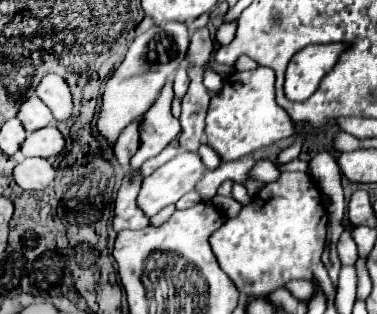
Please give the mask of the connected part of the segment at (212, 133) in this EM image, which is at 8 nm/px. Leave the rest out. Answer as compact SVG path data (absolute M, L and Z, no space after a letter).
M259 66L255 72L235 72L227 76L223 82L221 94L211 98L205 134L207 134L207 146L211 146L221 156L221 160L241 160L263 146L269 146L277 140L293 136L295 126L289 114L275 102L275 72L271 72L271 68Z

